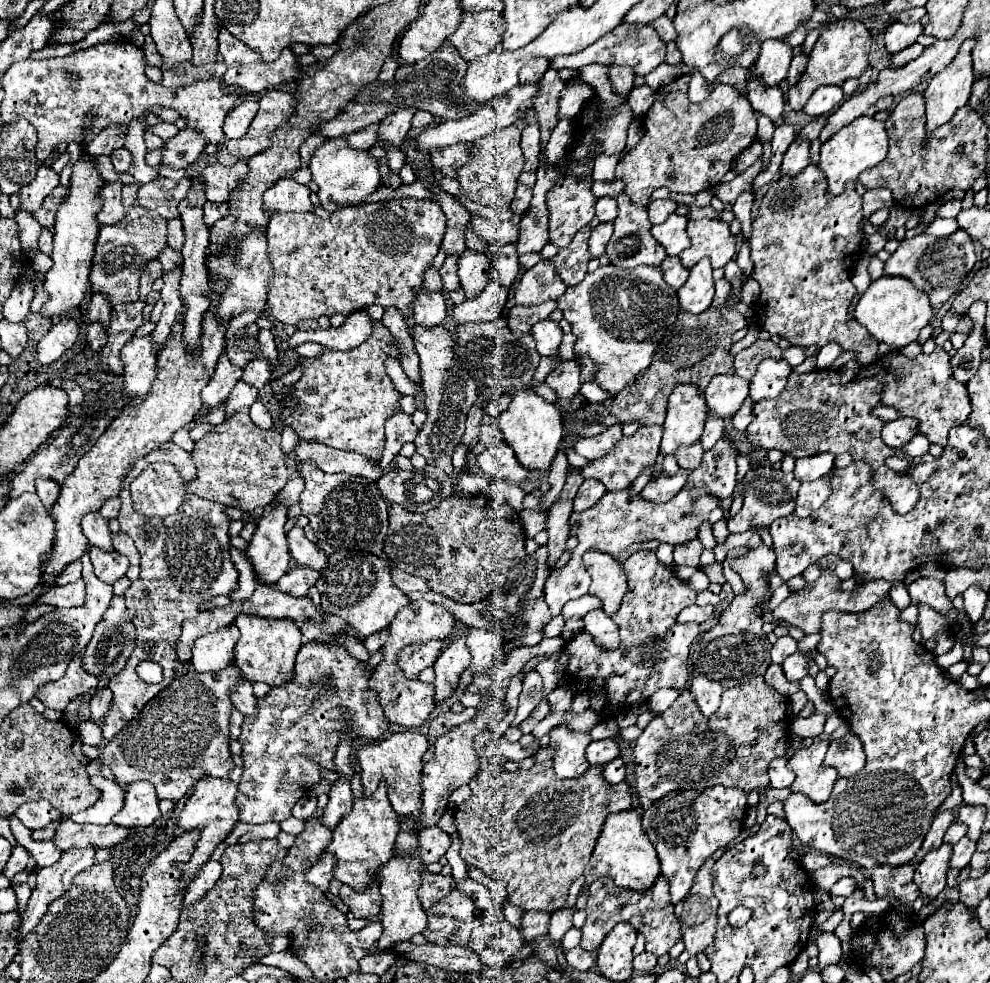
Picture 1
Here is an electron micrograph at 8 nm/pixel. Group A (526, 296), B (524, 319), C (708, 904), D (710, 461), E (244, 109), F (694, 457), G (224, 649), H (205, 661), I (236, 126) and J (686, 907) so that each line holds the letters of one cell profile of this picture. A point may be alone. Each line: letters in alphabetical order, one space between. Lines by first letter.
A
B
C J
D
E I
F
G H

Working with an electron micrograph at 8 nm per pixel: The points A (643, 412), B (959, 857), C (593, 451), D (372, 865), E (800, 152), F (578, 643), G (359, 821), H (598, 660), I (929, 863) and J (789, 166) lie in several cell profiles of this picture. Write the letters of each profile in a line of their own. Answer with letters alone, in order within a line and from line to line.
A
B
C
D G
E J
F H
I

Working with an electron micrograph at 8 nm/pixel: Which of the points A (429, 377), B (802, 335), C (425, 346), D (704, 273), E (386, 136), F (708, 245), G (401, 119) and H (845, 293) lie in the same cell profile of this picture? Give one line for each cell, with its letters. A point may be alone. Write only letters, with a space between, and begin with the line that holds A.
A C
B H
D
E G
F

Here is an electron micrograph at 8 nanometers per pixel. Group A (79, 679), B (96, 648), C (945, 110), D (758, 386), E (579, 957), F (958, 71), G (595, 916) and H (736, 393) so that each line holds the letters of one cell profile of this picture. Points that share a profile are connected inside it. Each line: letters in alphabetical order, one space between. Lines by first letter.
A
B
C F
D
E
G
H

